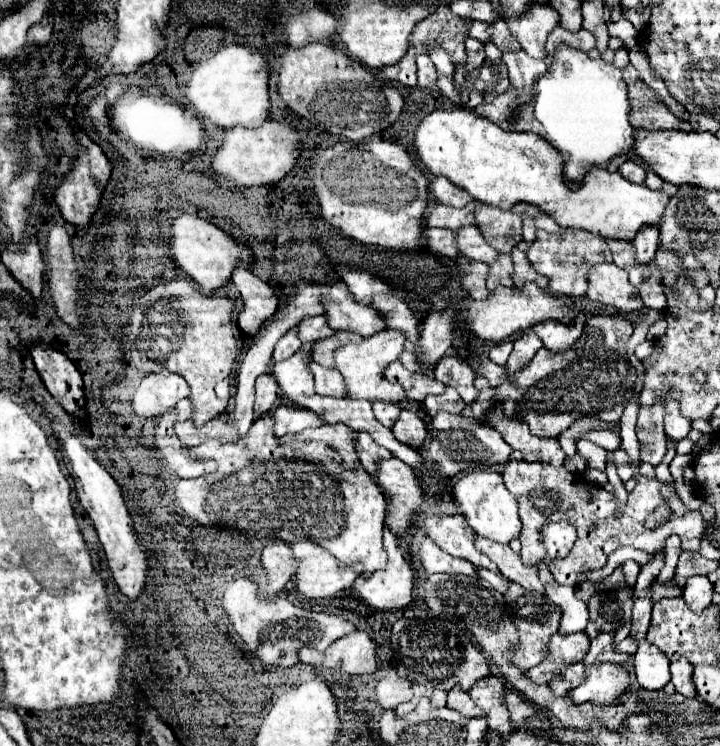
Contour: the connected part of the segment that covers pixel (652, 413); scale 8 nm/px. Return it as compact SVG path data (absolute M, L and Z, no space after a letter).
M654 404L654 408L640 408L636 424L642 462L650 462L652 466L658 466L666 454L666 436L662 434L662 406L664 404Z

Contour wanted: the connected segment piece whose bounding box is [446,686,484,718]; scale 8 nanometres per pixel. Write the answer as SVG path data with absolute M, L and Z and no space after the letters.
M454 686L450 692L448 692L448 708L452 710L458 710L462 716L466 718L478 718L478 716L484 716L484 712L470 700L468 692L462 692L458 686Z

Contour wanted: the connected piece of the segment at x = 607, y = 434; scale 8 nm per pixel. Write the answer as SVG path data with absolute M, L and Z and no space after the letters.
M604 428L600 432L586 432L582 434L582 438L590 438L594 444L602 446L607 451L613 451L620 447L621 438L618 432L614 432L612 428Z

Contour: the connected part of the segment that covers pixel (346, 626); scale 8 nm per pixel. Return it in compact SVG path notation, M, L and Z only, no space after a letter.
M248 578L234 580L226 586L222 608L228 614L234 630L246 642L248 652L252 652L264 666L292 666L298 662L296 652L300 648L310 646L316 650L326 650L334 640L356 630L354 624L350 624L342 616L328 616L322 612L298 608L284 596L264 600L256 594L256 584Z

